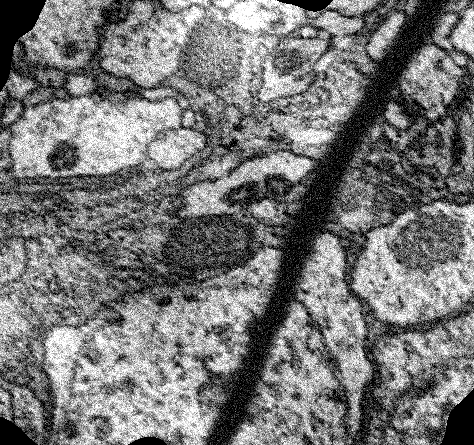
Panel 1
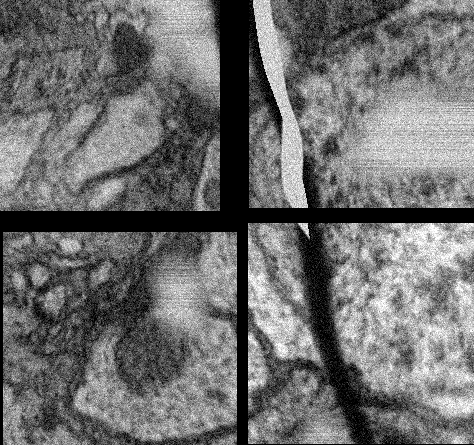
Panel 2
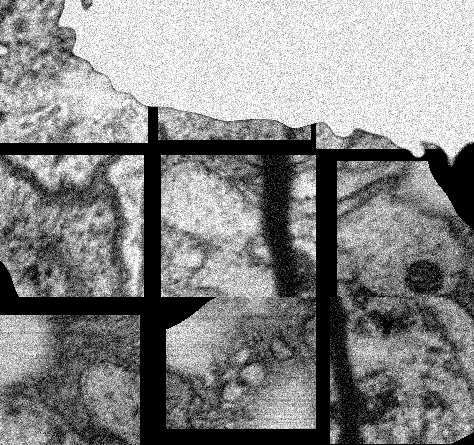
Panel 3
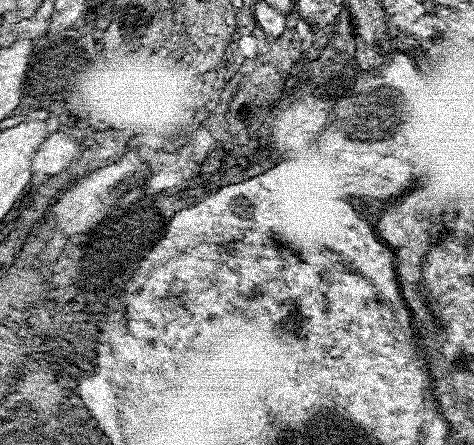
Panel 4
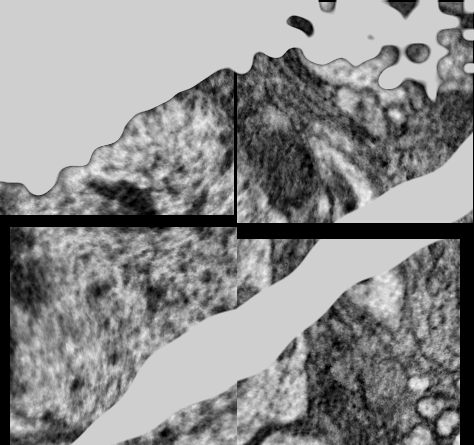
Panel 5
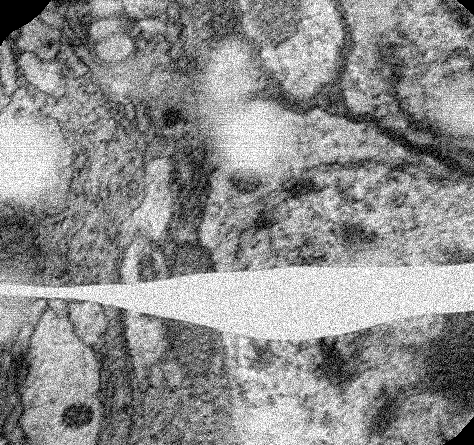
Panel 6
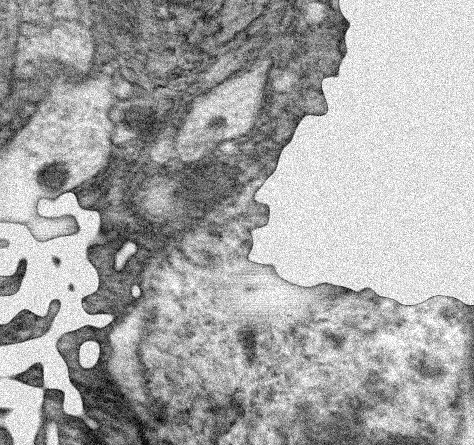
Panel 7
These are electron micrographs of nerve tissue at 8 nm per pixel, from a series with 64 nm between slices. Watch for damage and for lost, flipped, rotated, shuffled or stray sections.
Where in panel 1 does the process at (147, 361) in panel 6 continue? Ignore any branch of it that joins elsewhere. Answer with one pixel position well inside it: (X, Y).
(226, 196)

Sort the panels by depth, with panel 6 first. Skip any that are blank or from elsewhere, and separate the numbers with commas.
6, 4, 1, 5, 7, 2, 3

